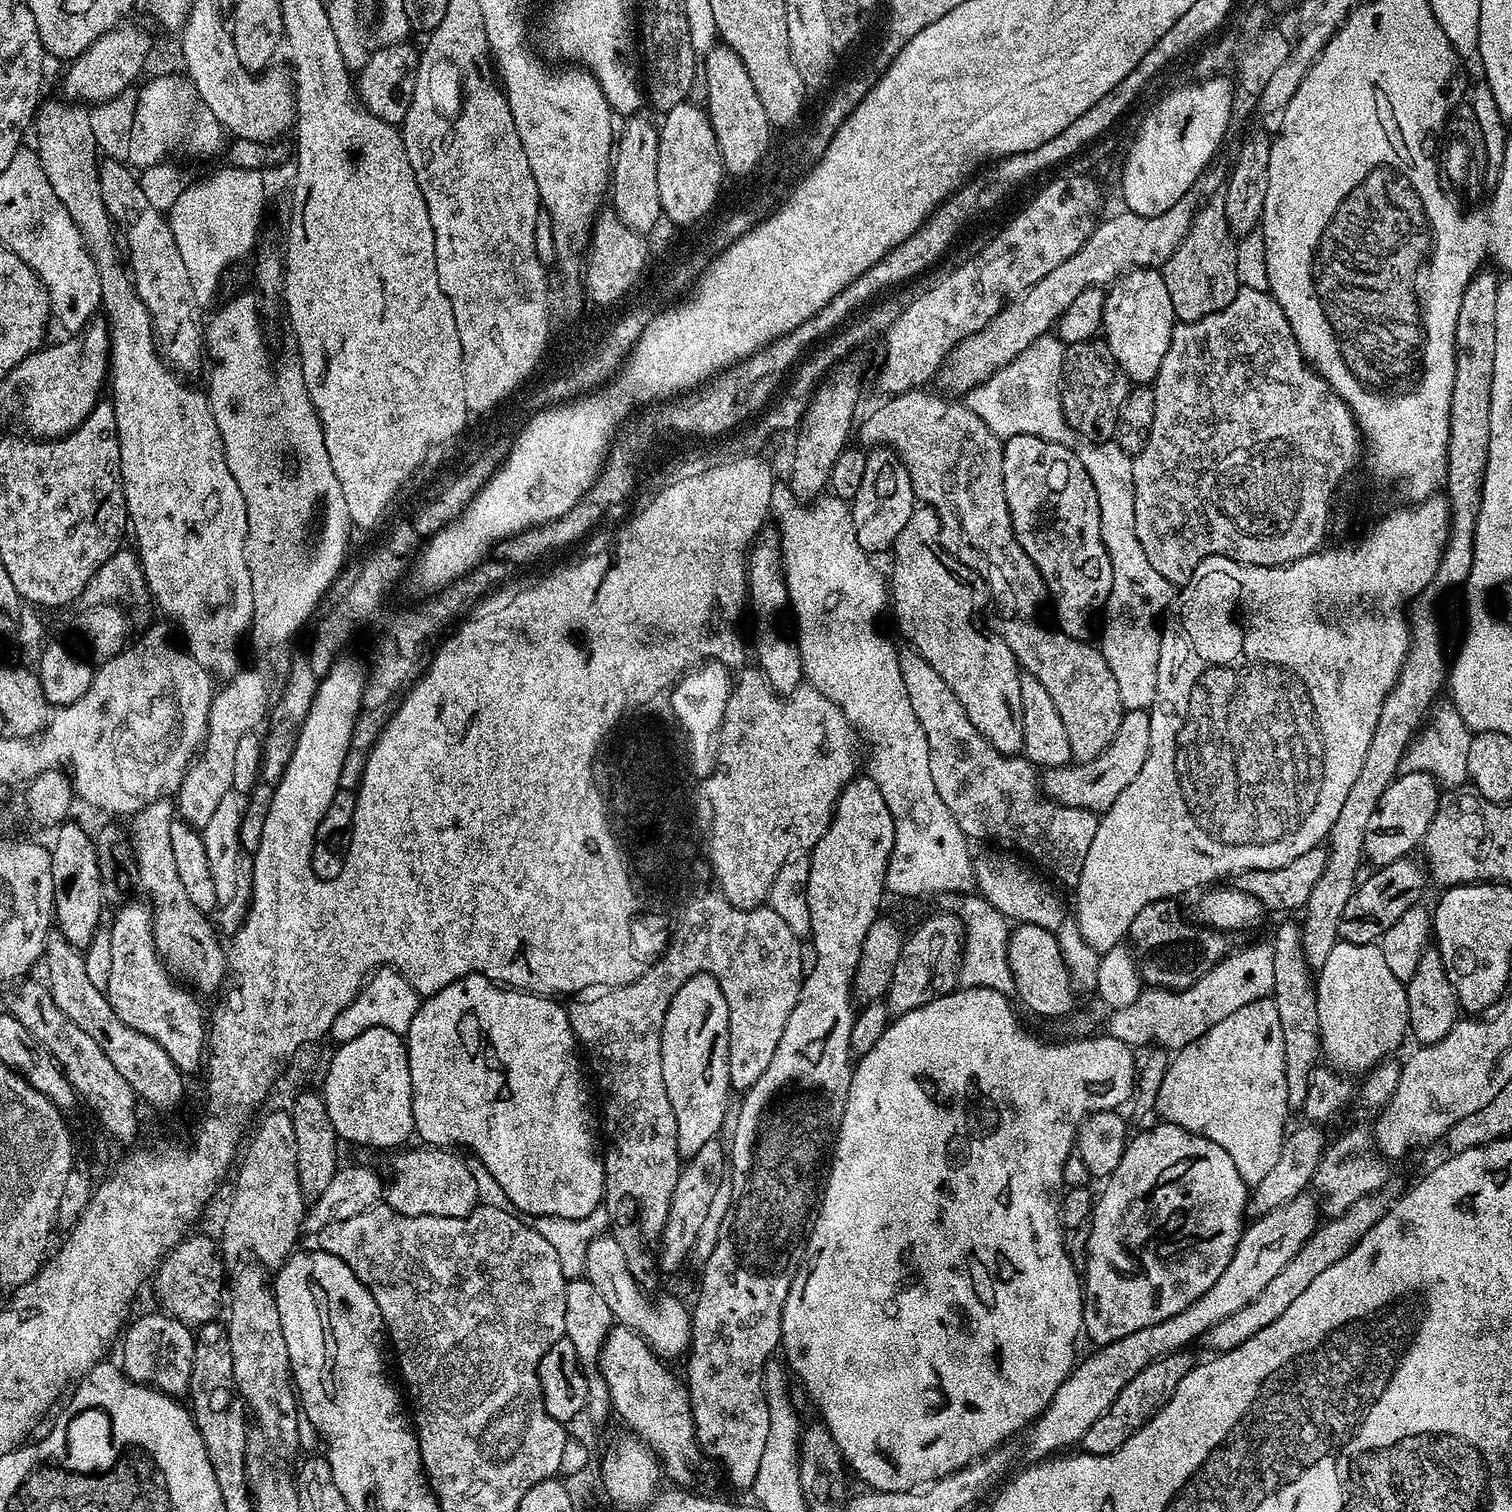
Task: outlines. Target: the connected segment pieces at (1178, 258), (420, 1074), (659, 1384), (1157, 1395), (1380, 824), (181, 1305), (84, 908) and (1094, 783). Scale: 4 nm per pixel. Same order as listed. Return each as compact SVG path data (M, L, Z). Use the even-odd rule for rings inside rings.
M1201 203L1190 222L1186 238L1182 238L1178 250L1174 250L1162 269L1177 321L1206 318L1206 314L1214 314L1234 302L1237 290L1242 287L1236 269L1237 243L1237 237L1230 231L1223 203Z
M477 972L463 976L461 980L454 981L450 986L438 990L432 996L423 997L420 1008L414 1014L406 1033L410 1086L412 1087L414 1122L416 1123L415 1135L421 1136L424 1139L421 1141L428 1146L449 1150L469 1148L472 1151L471 1155L480 1160L482 1166L490 1170L490 1174L494 1174L494 1182L502 1186L509 1205L517 1213L525 1217L532 1216L531 1218L557 1216L581 1220L597 1211L604 1199L604 1158L602 1140L600 1144L601 1133L598 1131L598 1112L597 1109L596 1112L592 1109L592 1096L588 1093L587 1082L584 1081L585 1065L578 1051L578 1041L570 1026L567 1007L563 1003L560 1005L558 1001L559 999L556 998L538 996L535 991L512 995L505 986L501 986L497 981L487 980L485 976Z
M623 1326L609 1329L598 1367L612 1399L611 1411L615 1415L617 1412L628 1427L625 1429L654 1453L663 1475L681 1489L699 1489L704 1472L714 1468L714 1464L704 1455L696 1437L687 1383L668 1369L671 1367L648 1347L643 1336Z
M1188 1350L1171 1352L1161 1360L1150 1362L1146 1370L1138 1370L1138 1374L1134 1374L1134 1378L1122 1386L1109 1408L1086 1430L1085 1436L1078 1443L1079 1447L1092 1456L1105 1456L1122 1447L1135 1432L1146 1426L1146 1422L1150 1422L1164 1409L1166 1402L1170 1402L1174 1390L1178 1390L1178 1382L1182 1382L1182 1378L1186 1378L1186 1374L1194 1367L1190 1353Z
M1412 772L1397 775L1382 794L1370 823L1366 826L1364 855L1372 866L1383 866L1405 859L1421 847L1426 830L1442 803L1441 785L1428 773Z
M197 1234L189 1235L176 1244L152 1278L159 1307L191 1328L213 1323L219 1317L219 1312L221 1315L226 1286L225 1261L219 1243L208 1236Z
M80 824L59 825L60 833L50 844L52 854L52 877L54 878L54 902L52 911L58 930L70 942L70 946L85 949L101 928L100 915L106 910L102 894L102 878L99 876L98 854L95 839Z
M1127 710L1121 715L1116 736L1093 760L1048 766L1042 772L1042 792L1049 800L1075 808L1086 808L1094 813L1103 814L1138 778L1142 766L1150 754L1150 715L1145 710Z

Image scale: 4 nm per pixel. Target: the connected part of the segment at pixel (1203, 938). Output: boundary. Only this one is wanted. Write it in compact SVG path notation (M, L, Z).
M1159 900L1138 910L1128 931L1133 944L1131 947L1138 957L1140 979L1153 988L1189 988L1230 951L1229 937L1223 931L1209 926L1195 928L1187 924L1183 914L1174 905L1172 900Z

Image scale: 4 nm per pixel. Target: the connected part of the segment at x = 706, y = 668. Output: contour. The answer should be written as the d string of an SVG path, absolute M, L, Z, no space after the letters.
M706 660L681 678L675 697L675 712L693 761L707 761L713 755L720 723L726 714L726 702L732 693L732 681L730 669L720 660Z

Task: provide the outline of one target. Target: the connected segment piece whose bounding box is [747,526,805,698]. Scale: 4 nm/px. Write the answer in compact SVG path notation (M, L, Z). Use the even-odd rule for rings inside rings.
M764 526L757 533L748 552L748 595L752 616L756 619L756 652L760 655L758 667L770 686L779 695L787 698L792 691L801 687L805 679L800 648L791 635L784 633L780 623L784 612L789 611L788 587L784 577L784 558L780 555L780 533L775 527Z

